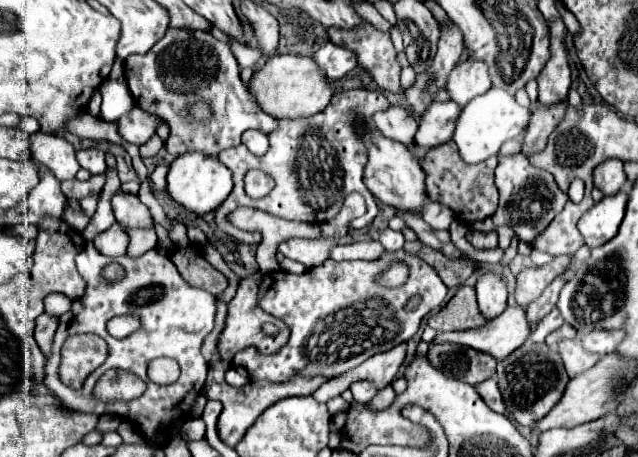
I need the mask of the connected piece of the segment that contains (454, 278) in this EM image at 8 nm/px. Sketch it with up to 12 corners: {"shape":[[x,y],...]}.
{"shape":[[418,239],[406,243],[448,287],[460,287],[474,273],[470,263],[452,261]]}

